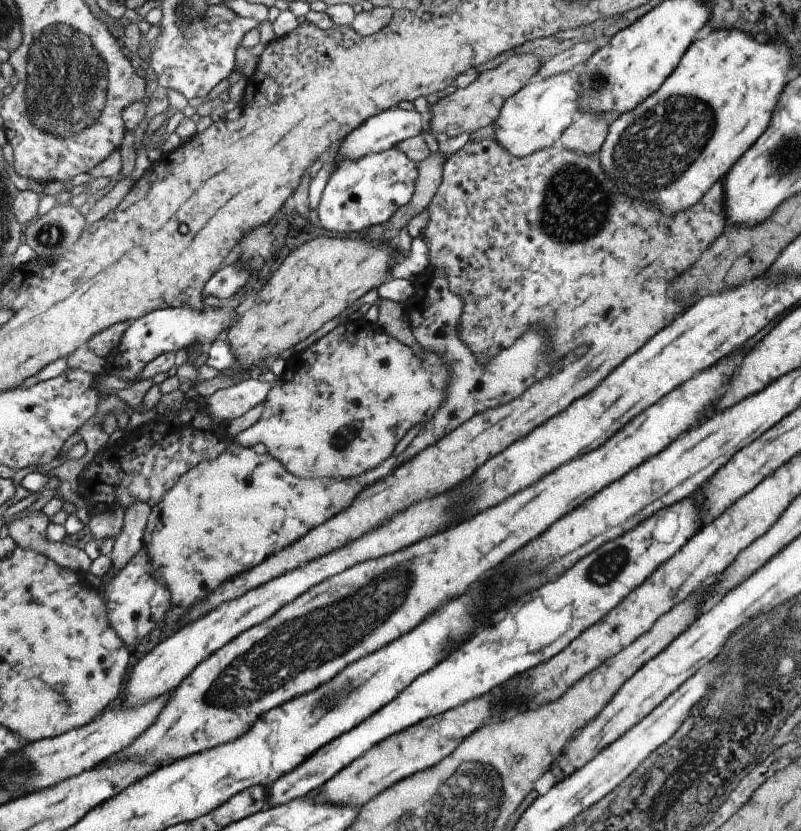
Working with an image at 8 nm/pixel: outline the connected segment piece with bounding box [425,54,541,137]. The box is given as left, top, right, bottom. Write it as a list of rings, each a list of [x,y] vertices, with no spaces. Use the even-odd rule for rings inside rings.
[[[532,54],[518,55],[506,60],[502,66],[480,73],[469,86],[457,89],[431,106],[432,111],[427,115],[425,129],[429,129],[434,136],[446,133],[448,136],[455,137],[462,133],[473,133],[484,126],[494,124],[507,98],[516,94],[536,77],[540,64],[539,58]]]

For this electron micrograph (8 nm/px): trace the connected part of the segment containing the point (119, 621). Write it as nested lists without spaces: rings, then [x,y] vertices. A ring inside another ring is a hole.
[[[142,548],[107,585],[100,588],[102,596],[107,601],[109,623],[127,645],[136,646],[140,643],[172,607],[170,591],[162,580],[153,577],[149,568],[149,555],[145,548]]]

